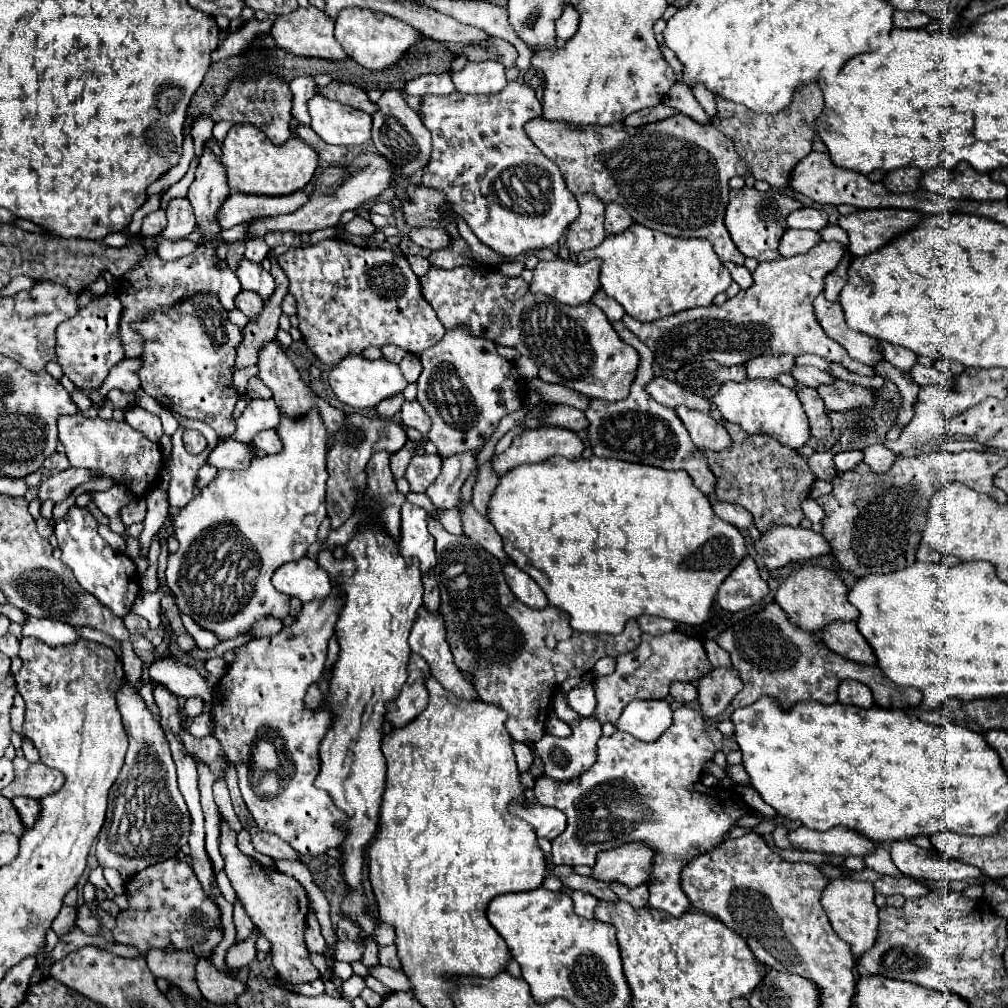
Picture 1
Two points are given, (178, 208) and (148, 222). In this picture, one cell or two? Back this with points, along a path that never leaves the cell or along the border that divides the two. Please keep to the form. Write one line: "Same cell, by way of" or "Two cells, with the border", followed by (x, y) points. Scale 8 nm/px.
Two cells, with the border (159, 237), (160, 234), (165, 230), (165, 227), (168, 223), (166, 218), (166, 211)

